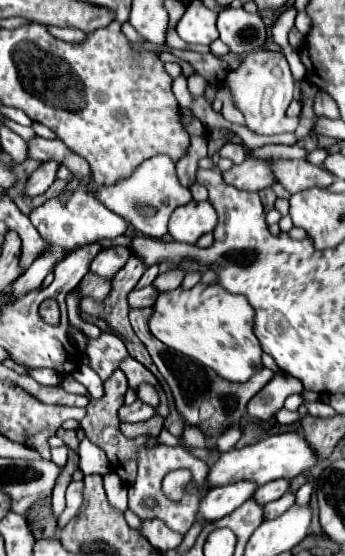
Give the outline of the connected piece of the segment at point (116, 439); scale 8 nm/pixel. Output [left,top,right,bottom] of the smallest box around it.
[81,370,145,484]

